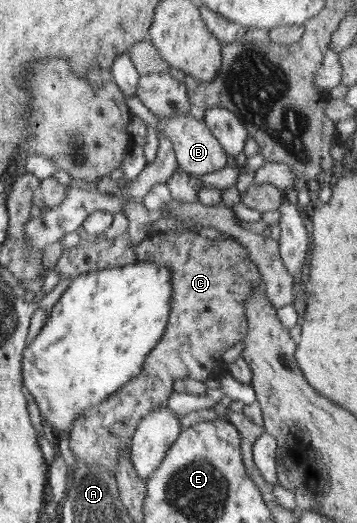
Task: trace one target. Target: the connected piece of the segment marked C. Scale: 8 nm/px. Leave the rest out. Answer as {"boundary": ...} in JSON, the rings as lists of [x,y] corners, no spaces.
{"boundary":[[[169,230],[168,232],[161,233],[149,233],[141,243],[133,241],[127,234],[116,238],[104,238],[103,236],[98,236],[98,238],[90,237],[89,239],[81,239],[80,244],[77,247],[71,249],[62,249],[60,254],[60,259],[58,260],[57,266],[54,271],[57,272],[62,279],[73,279],[82,275],[85,272],[93,272],[100,270],[101,268],[119,268],[124,267],[125,265],[141,265],[141,263],[153,263],[153,265],[163,265],[167,266],[171,271],[171,289],[173,289],[173,294],[171,294],[171,314],[169,314],[169,320],[167,320],[167,328],[165,328],[164,334],[161,336],[161,339],[157,342],[157,345],[145,356],[144,367],[141,368],[141,373],[137,377],[133,377],[133,380],[129,381],[128,384],[123,386],[119,392],[114,393],[112,397],[108,397],[106,400],[103,400],[101,403],[98,403],[94,407],[89,407],[84,409],[84,412],[80,416],[77,416],[72,421],[72,428],[70,429],[69,434],[69,446],[71,451],[74,453],[74,457],[77,460],[83,460],[86,464],[93,465],[94,463],[99,463],[105,469],[108,469],[112,474],[116,473],[116,467],[118,464],[118,459],[120,453],[129,447],[131,442],[131,437],[133,437],[136,427],[139,425],[139,422],[143,417],[148,416],[154,409],[164,408],[167,405],[167,401],[173,392],[174,384],[177,380],[182,380],[183,378],[191,378],[193,380],[205,383],[211,377],[216,377],[224,373],[227,369],[227,363],[223,360],[223,353],[227,351],[230,347],[233,347],[239,341],[243,341],[247,333],[247,321],[245,321],[245,305],[246,299],[251,296],[251,292],[255,288],[263,289],[263,279],[261,279],[261,273],[259,273],[255,263],[251,261],[250,256],[248,255],[247,249],[243,245],[239,244],[236,239],[233,239],[228,236],[227,239],[209,239],[207,237],[201,236],[196,230],[194,231],[179,231],[179,230]]]}

